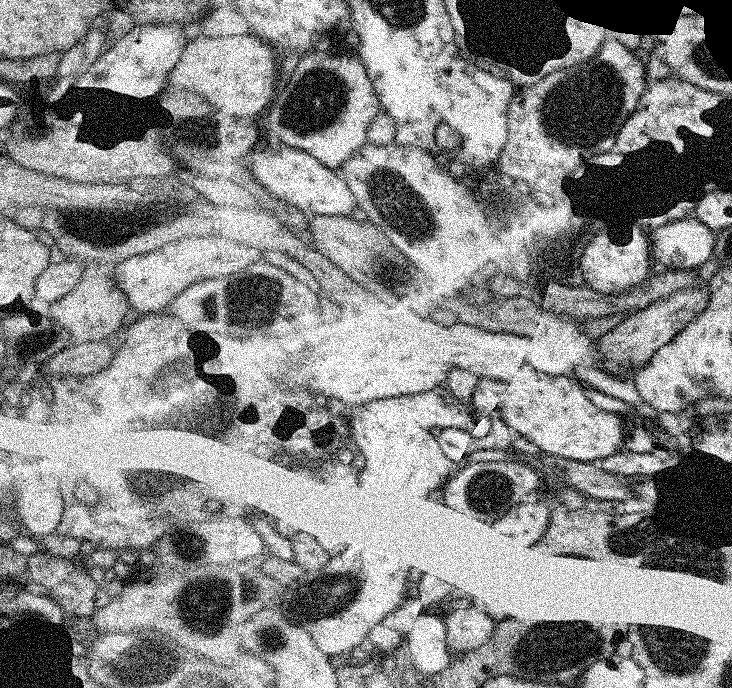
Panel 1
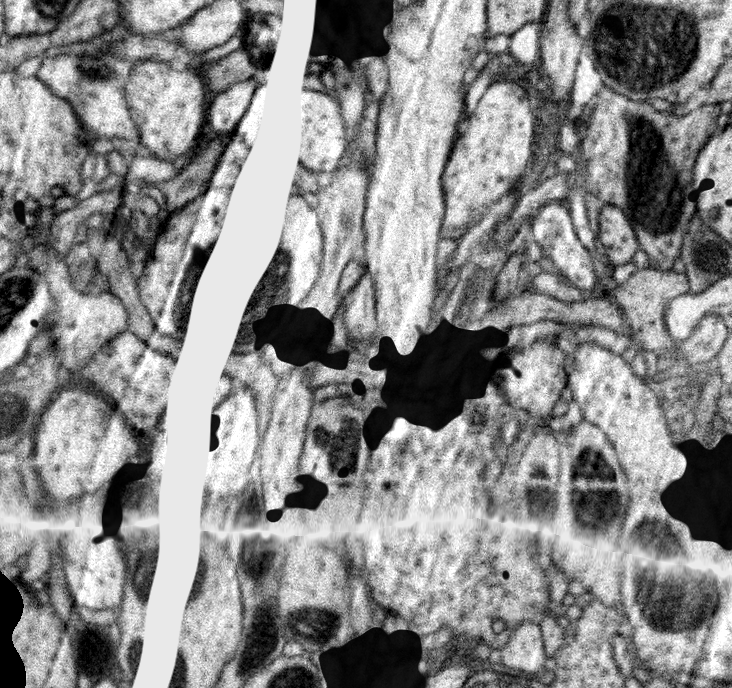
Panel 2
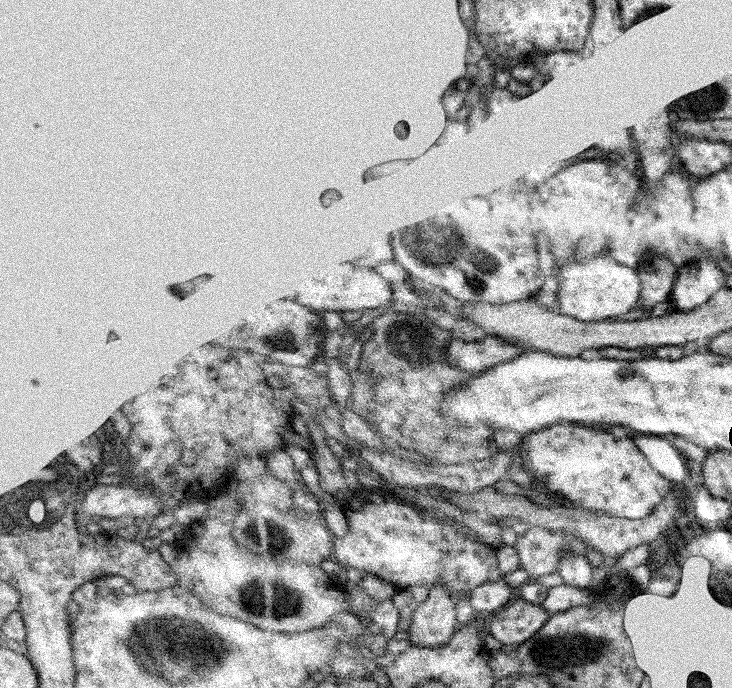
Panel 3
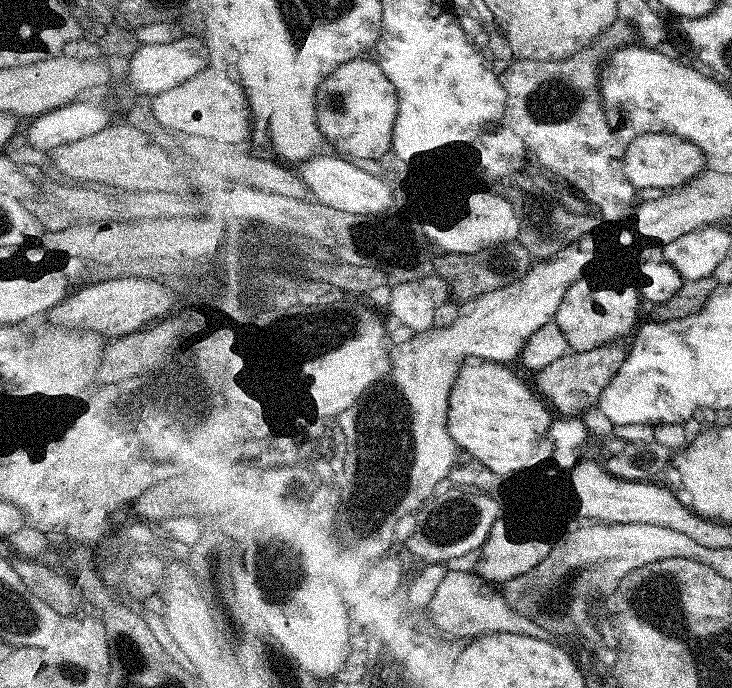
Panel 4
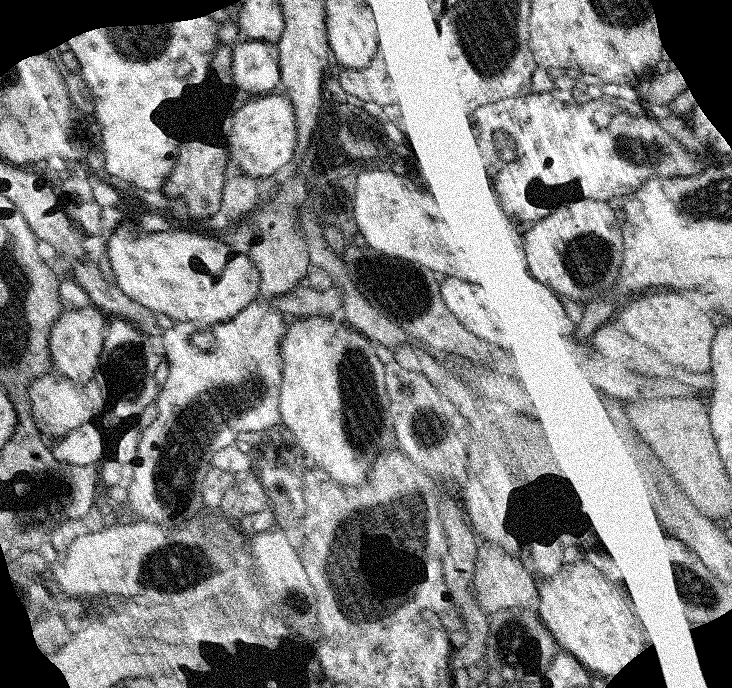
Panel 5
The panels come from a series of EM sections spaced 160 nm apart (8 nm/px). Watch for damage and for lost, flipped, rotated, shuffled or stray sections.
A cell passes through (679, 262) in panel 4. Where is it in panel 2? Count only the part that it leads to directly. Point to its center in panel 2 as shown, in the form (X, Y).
(215, 23)

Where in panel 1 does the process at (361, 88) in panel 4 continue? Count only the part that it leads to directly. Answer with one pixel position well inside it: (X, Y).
(330, 104)

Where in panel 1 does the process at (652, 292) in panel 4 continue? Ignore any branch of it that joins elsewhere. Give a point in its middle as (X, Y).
(687, 244)

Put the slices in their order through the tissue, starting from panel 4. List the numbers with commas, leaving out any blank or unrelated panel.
4, 5, 1, 2, 3

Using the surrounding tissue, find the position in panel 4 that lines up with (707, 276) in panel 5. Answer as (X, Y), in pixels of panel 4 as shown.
(240, 41)

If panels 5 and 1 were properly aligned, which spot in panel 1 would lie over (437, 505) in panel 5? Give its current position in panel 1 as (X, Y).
(174, 340)

